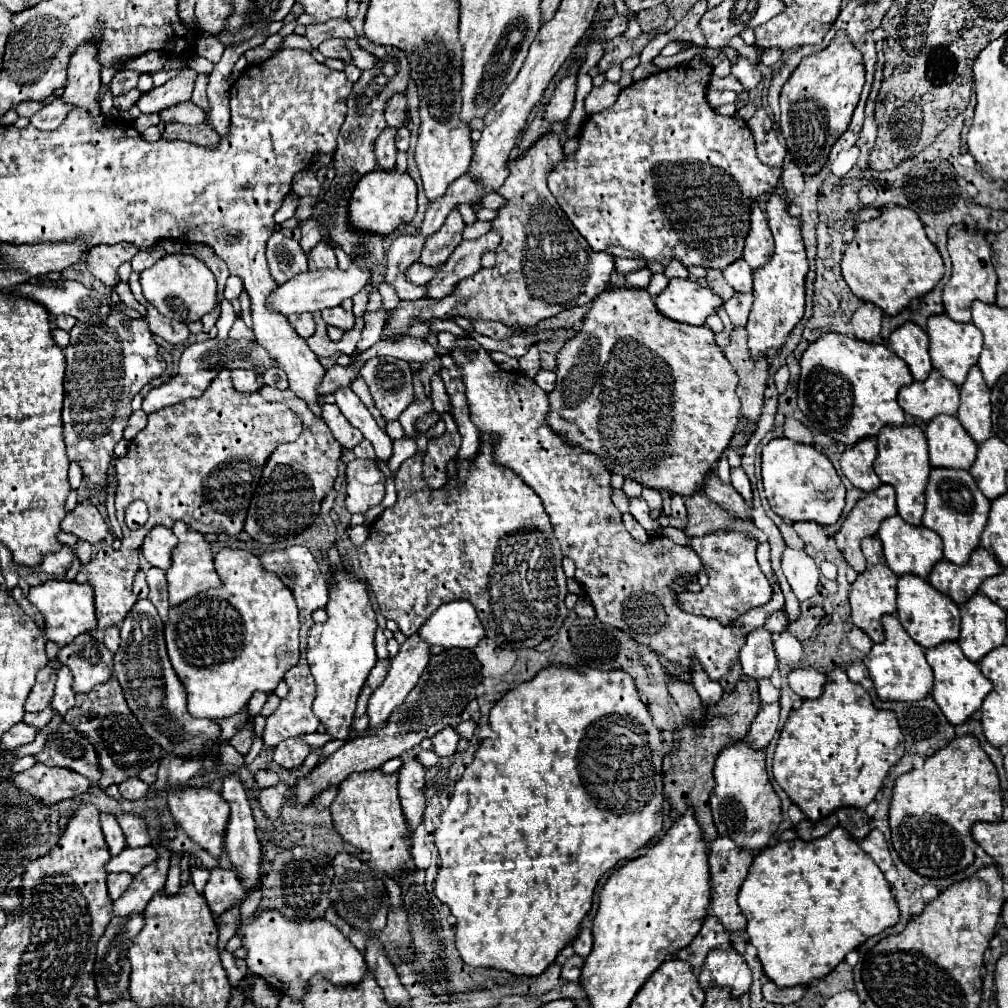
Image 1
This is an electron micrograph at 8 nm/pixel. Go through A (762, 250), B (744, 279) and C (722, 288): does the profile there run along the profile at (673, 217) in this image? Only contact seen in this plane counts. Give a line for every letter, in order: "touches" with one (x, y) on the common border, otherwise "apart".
A: touches (749, 224)
B: touches (731, 263)
C: touches (716, 268)

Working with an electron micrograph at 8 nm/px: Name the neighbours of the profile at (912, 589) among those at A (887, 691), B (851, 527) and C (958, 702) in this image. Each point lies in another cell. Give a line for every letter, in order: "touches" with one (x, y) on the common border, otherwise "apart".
A: touches (908, 634)
B: apart
C: touches (941, 643)

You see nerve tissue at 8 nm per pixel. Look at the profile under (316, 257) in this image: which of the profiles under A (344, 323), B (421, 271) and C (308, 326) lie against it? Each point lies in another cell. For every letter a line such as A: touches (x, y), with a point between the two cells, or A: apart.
A: apart
B: apart
C: apart

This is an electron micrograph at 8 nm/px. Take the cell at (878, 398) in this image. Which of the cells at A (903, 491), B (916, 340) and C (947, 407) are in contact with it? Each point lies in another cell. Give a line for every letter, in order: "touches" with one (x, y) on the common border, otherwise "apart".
A: touches (889, 425)
B: touches (902, 361)
C: touches (898, 402)

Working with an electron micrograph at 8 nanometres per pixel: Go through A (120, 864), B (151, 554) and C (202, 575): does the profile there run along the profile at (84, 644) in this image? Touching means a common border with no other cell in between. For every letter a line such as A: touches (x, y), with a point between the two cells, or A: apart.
A: apart
B: apart
C: apart

